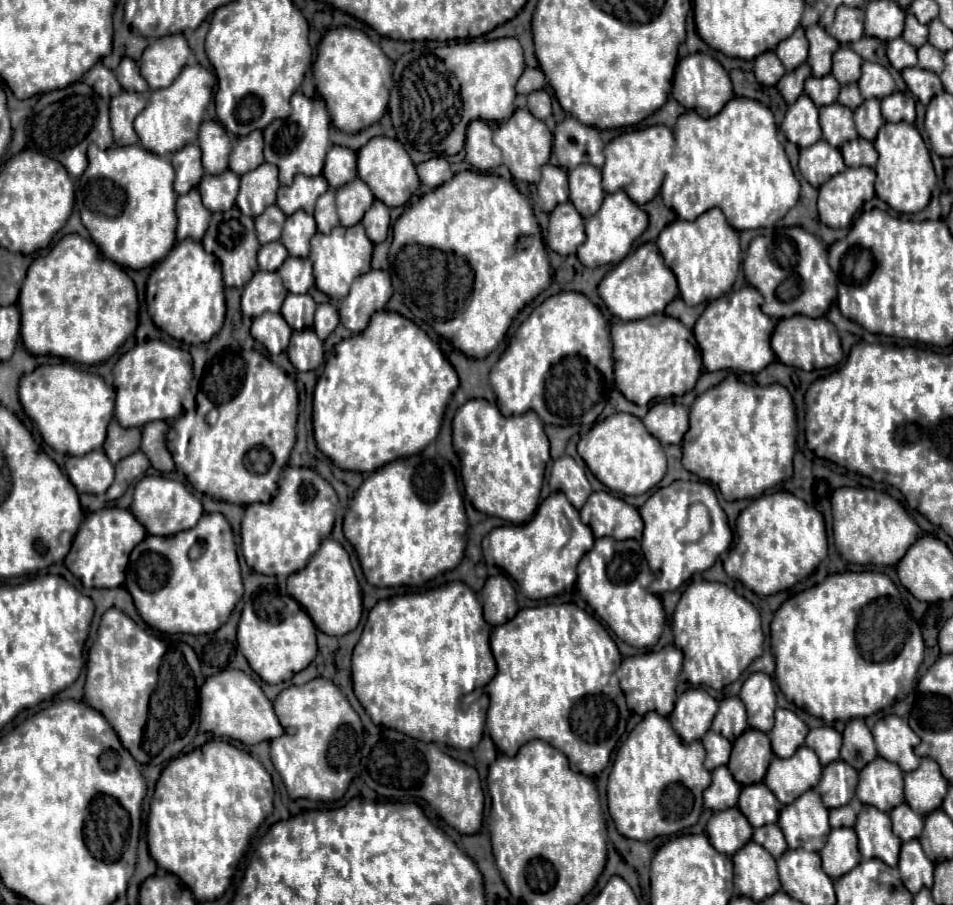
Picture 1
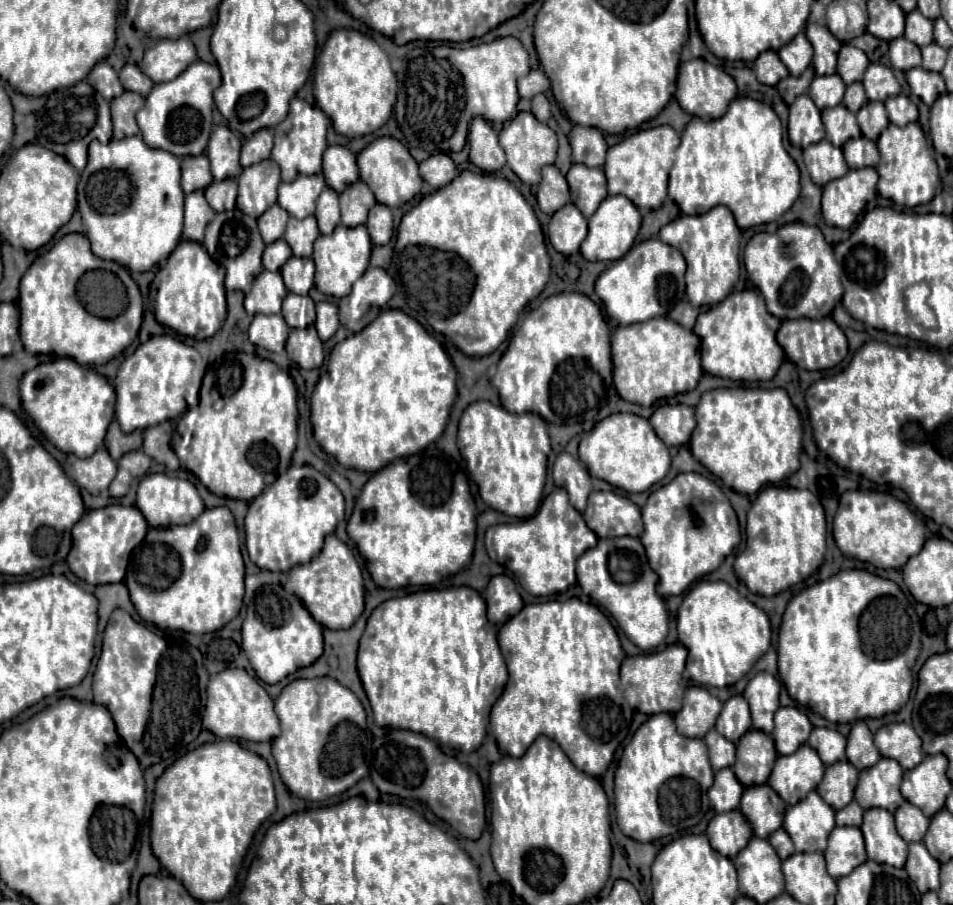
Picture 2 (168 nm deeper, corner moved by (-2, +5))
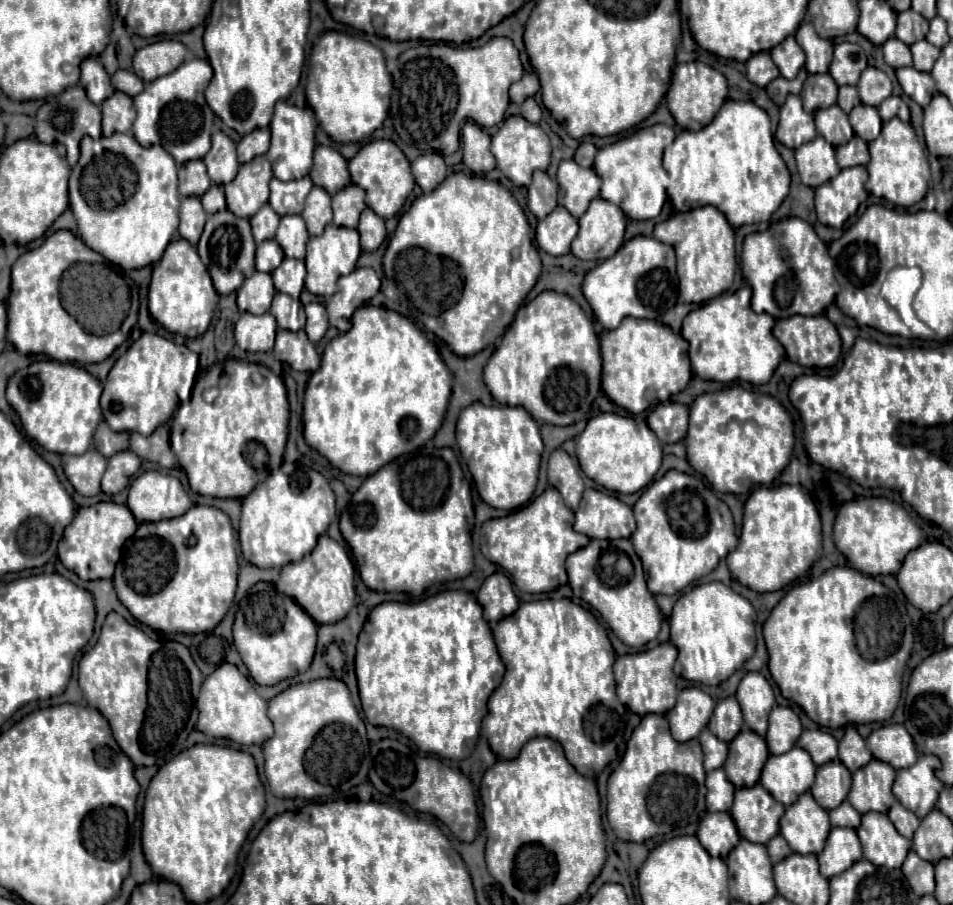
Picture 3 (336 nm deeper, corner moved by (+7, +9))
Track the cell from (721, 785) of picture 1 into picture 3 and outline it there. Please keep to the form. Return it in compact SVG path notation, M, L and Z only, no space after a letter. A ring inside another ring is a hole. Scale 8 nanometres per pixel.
M722 768L706 774L706 808L710 812L728 812L732 798L734 798L734 784L726 780L726 774Z

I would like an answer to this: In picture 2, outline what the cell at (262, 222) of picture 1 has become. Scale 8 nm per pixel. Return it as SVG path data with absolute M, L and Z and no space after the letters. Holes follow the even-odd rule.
M273 204L271 208L267 208L267 212L263 216L257 218L259 232L261 232L265 244L271 244L271 242L275 242L275 240L279 240L283 236L287 218L289 218L287 210L279 208L279 204Z

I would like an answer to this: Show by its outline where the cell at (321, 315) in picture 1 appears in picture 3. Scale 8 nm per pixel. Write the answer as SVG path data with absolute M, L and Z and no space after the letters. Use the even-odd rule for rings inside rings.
M318 302L308 304L308 306L306 306L306 318L308 318L308 320L306 320L306 326L304 326L306 334L310 336L310 340L318 342L318 340L326 334L326 330L328 330L326 308L324 308L322 304L318 304Z

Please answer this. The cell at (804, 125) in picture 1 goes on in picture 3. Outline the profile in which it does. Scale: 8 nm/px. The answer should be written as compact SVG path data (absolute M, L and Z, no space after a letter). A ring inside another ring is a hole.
M788 96L780 108L780 122L776 130L776 140L784 146L796 150L816 136L812 114L804 112L800 96Z

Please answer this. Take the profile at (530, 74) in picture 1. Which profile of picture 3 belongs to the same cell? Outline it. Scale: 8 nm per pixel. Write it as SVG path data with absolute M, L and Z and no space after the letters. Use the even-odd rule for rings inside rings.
M524 74L520 82L510 86L510 100L516 104L522 104L526 98L534 96L540 90L540 82L536 74Z

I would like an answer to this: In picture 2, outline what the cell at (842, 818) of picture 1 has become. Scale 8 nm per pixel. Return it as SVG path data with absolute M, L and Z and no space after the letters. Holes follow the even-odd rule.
M853 800L847 804L847 808L841 808L835 812L837 826L861 826L863 822L863 808Z

